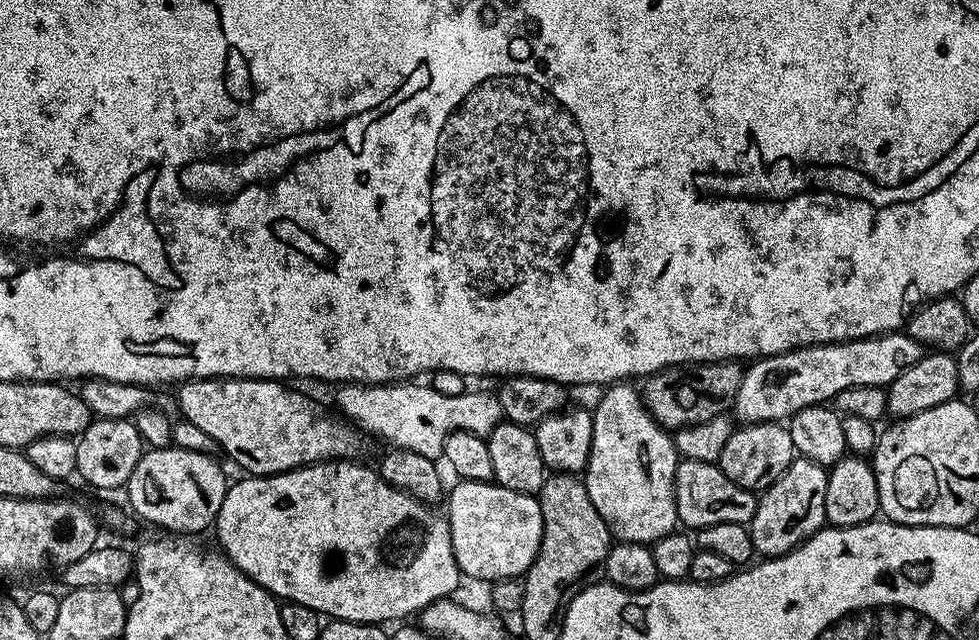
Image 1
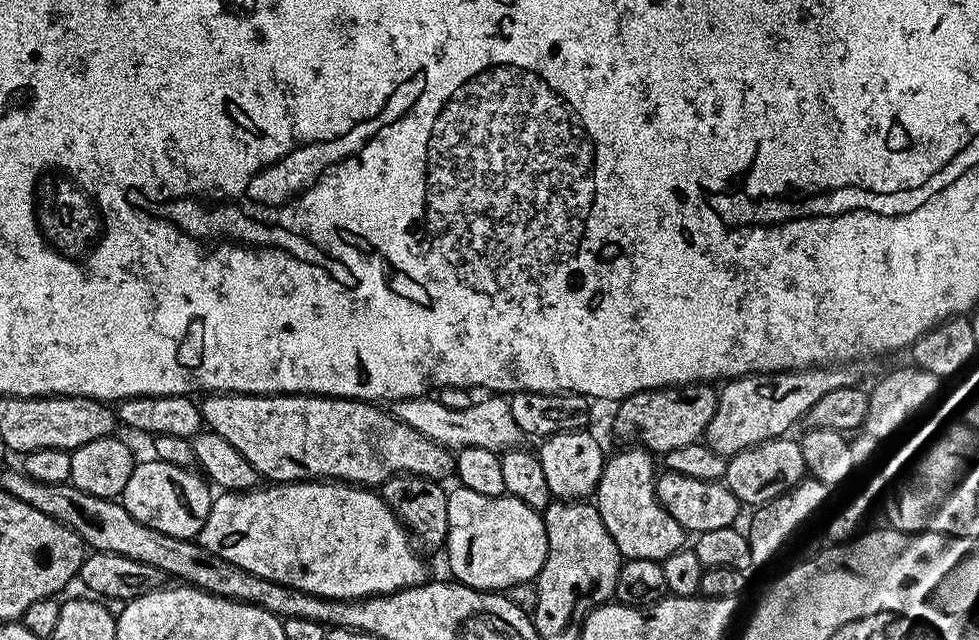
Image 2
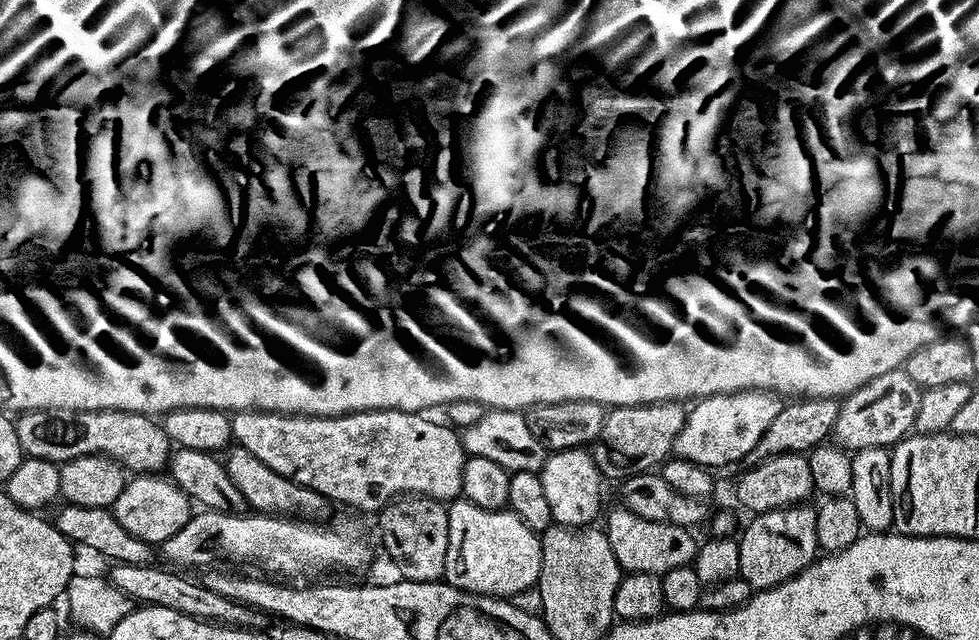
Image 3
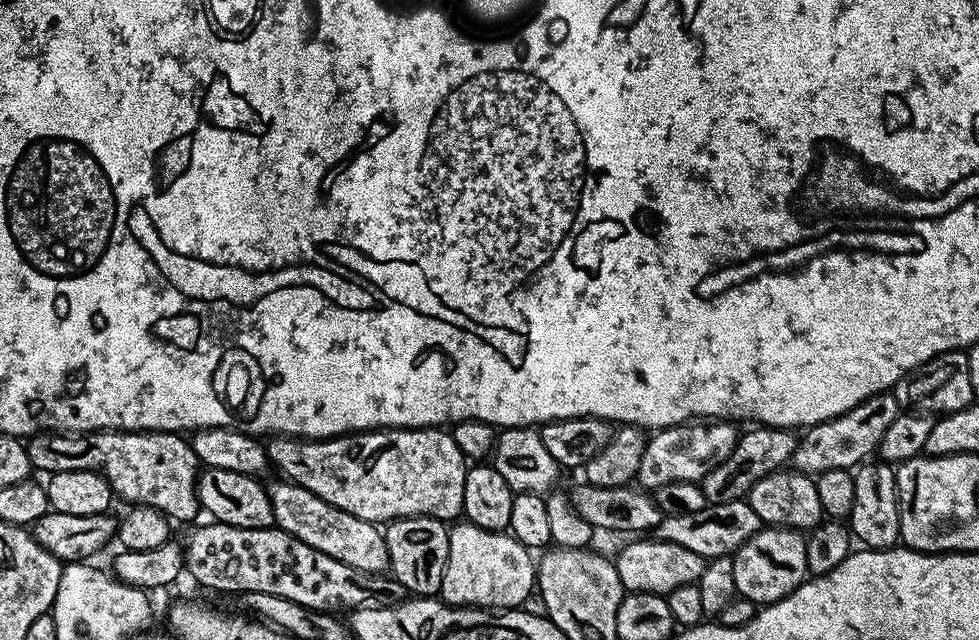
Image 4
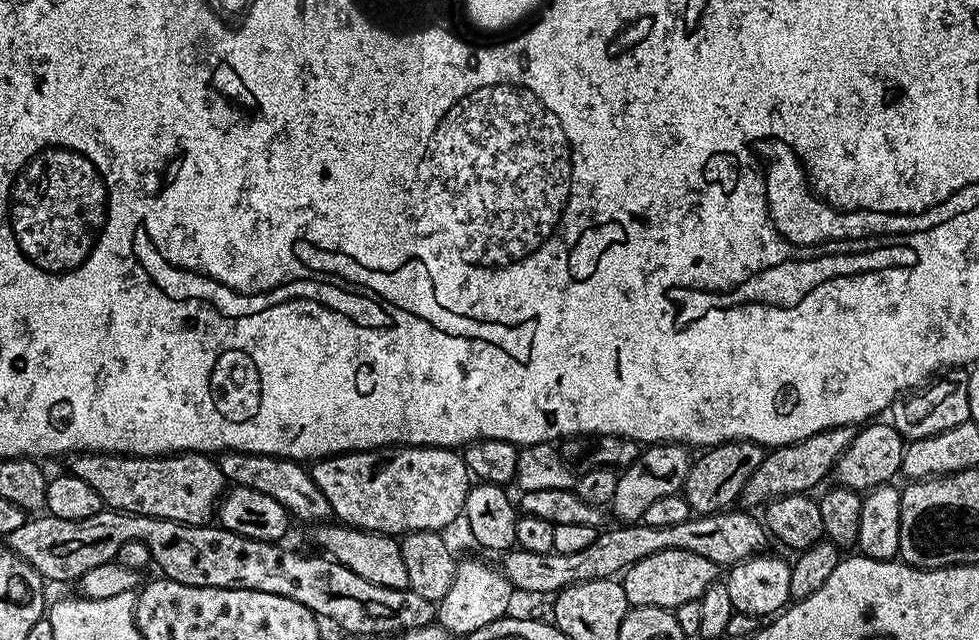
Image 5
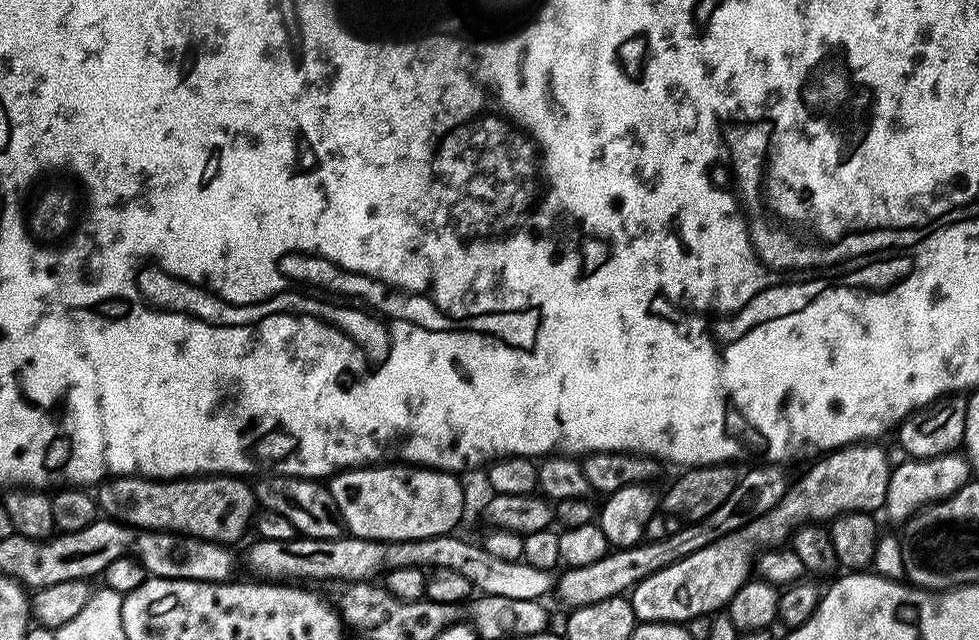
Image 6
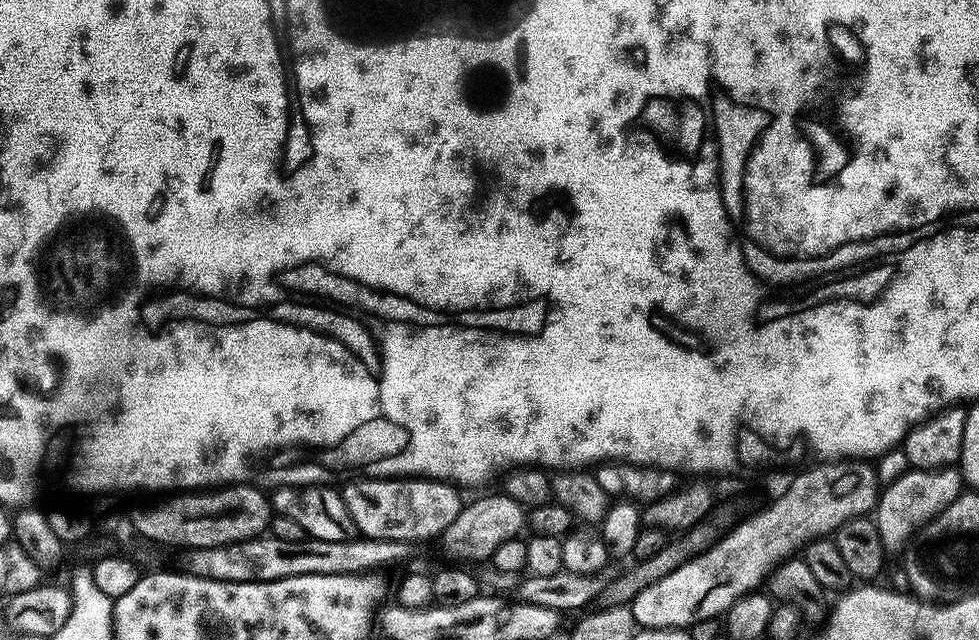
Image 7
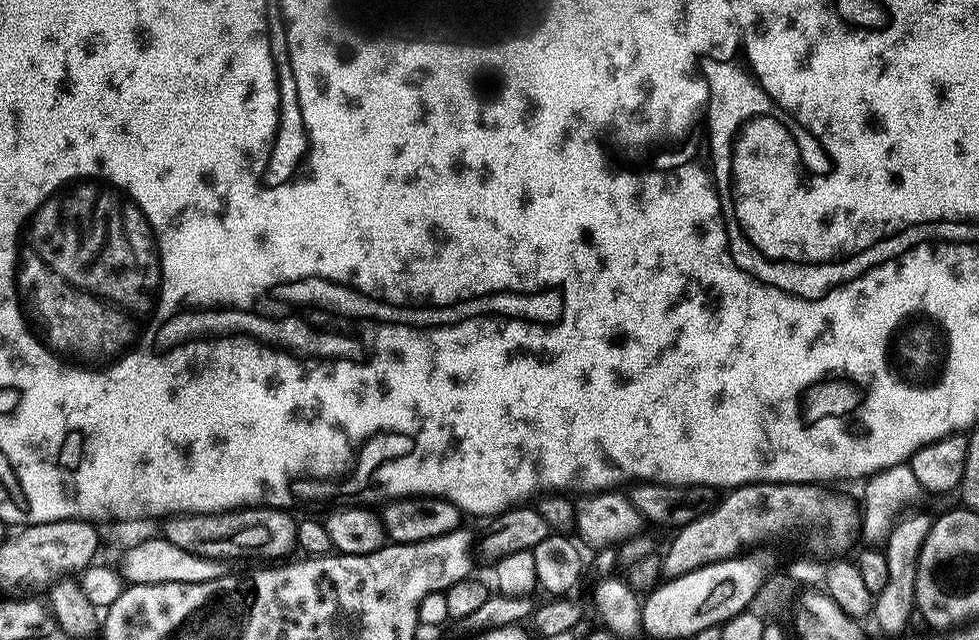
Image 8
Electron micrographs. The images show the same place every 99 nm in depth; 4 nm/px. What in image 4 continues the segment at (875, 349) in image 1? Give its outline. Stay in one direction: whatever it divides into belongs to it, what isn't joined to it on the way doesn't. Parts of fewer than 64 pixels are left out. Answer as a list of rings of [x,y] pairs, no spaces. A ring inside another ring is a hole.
[[[689,422],[653,431],[647,437],[642,462],[638,465],[637,485],[655,492],[670,482],[699,483],[718,462],[730,456],[737,439],[738,428],[732,422]]]

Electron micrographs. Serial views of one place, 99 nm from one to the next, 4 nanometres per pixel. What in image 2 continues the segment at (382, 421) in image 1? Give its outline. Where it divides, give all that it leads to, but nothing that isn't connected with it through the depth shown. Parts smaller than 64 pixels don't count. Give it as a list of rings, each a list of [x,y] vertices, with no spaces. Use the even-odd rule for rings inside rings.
[[[488,394],[483,398],[485,400],[477,399],[470,406],[466,406],[466,410],[450,410],[450,406],[442,406],[438,398],[415,396],[409,400],[395,401],[394,415],[406,426],[418,430],[418,434],[443,444],[449,450],[481,448],[503,454],[509,448],[521,447],[525,435],[522,430],[518,430],[514,414],[510,414],[508,400],[500,394]]]

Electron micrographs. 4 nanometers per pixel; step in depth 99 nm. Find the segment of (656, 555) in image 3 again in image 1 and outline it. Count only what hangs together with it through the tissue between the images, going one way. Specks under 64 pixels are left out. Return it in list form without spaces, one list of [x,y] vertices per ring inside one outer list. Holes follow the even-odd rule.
[[[617,382],[603,389],[604,397],[592,412],[594,434],[588,466],[582,473],[582,479],[590,494],[590,502],[594,502],[594,510],[602,514],[602,522],[606,522],[608,531],[617,541],[651,546],[678,528],[674,502],[674,474],[678,457],[676,442],[669,429],[662,428],[648,413],[641,393],[637,389],[635,392],[630,385],[628,382]]]

